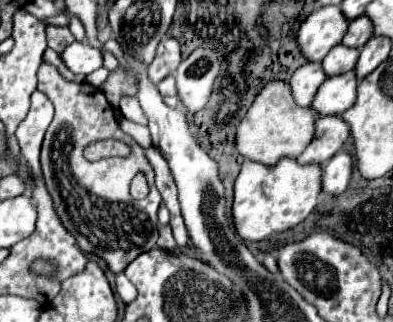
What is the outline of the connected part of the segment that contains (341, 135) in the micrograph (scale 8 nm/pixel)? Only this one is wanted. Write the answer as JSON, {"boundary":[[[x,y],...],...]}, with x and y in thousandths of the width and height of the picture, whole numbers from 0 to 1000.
{"boundary":[[[832,360],[802,373],[802,429],[776,460],[756,503],[766,509],[827,509],[847,491],[888,429],[888,391],[868,373],[868,360]]]}

